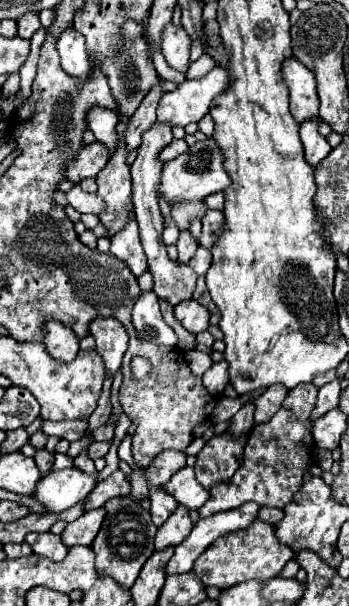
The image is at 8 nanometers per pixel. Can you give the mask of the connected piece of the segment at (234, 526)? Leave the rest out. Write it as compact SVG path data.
M246 502L236 510L228 510L228 512L220 512L214 514L210 518L200 520L192 532L188 534L188 538L184 538L176 550L174 556L170 560L170 564L166 566L166 576L172 574L184 574L192 570L194 560L220 536L248 528L248 524L252 524L252 520L256 520L260 506L256 502Z

